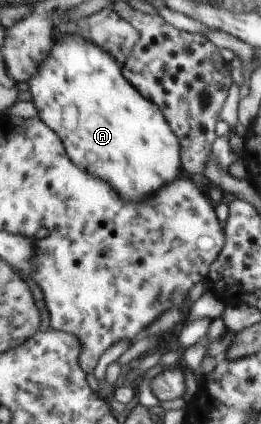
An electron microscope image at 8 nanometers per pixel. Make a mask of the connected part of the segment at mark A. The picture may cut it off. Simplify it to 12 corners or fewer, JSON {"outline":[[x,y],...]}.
{"outline":[[103,47],[28,83],[68,156],[142,201],[181,174],[163,112]]}

